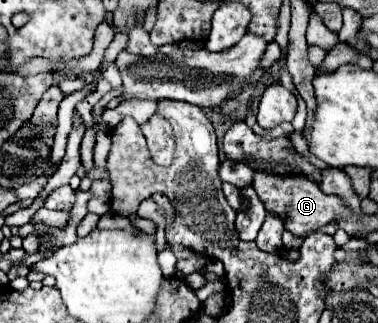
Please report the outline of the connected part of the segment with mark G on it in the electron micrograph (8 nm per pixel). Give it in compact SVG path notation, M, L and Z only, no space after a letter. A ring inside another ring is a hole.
M256 170L254 172L254 186L260 194L260 200L268 206L268 212L276 212L284 218L286 214L286 230L290 230L294 236L308 236L316 232L318 228L338 222L338 220L348 220L354 216L352 208L344 204L344 198L340 196L328 196L324 194L316 182L312 182L304 174L270 174L266 170Z

